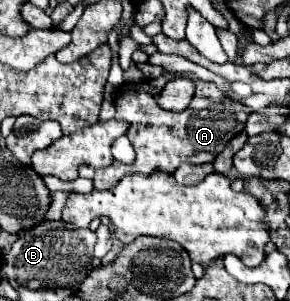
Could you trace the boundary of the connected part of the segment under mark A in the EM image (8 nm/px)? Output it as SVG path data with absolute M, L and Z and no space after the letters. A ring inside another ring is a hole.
M163 79L157 81L157 87L153 89L153 95L149 95L145 89L135 89L135 91L121 91L115 99L117 119L129 121L129 131L127 137L131 145L135 147L137 159L131 165L123 163L113 163L111 167L103 169L103 175L95 175L93 183L95 189L105 189L113 187L121 175L129 173L143 173L149 175L155 169L165 169L173 171L175 163L179 165L181 161L201 165L201 163L211 163L223 149L225 145L233 139L233 135L239 135L245 129L247 117L253 113L253 109L247 109L243 103L227 103L227 101L193 101L189 109L181 113L165 111L157 107L155 99L159 95L159 89L163 87Z

